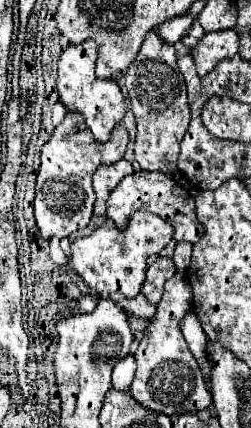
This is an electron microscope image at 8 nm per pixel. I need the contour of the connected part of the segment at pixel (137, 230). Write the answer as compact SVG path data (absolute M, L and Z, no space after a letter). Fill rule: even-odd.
M134 212L124 232L120 232L112 220L106 220L90 236L76 238L72 242L70 260L74 272L100 296L108 296L110 292L122 292L126 298L134 298L136 294L140 294L144 282L146 258L158 254L170 240L172 240L172 226L166 220L150 212ZM128 264L130 264L130 272L128 272Z

